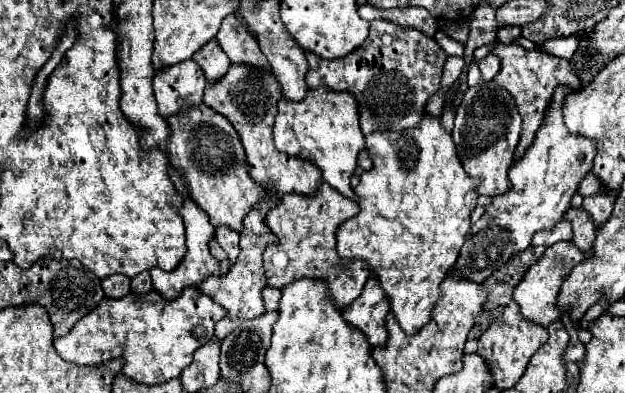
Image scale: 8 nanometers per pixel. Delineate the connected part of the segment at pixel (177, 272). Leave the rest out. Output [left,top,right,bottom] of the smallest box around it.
[150,166,218,298]

